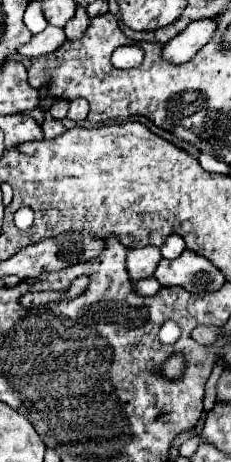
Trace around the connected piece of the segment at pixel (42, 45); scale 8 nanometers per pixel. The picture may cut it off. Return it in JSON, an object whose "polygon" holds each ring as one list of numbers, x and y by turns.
{"polygon":[[49,25,45,31,33,35,33,39,25,47,21,47,21,55,27,55,27,57,43,57,43,55,53,53,63,43,65,43,63,29]]}

